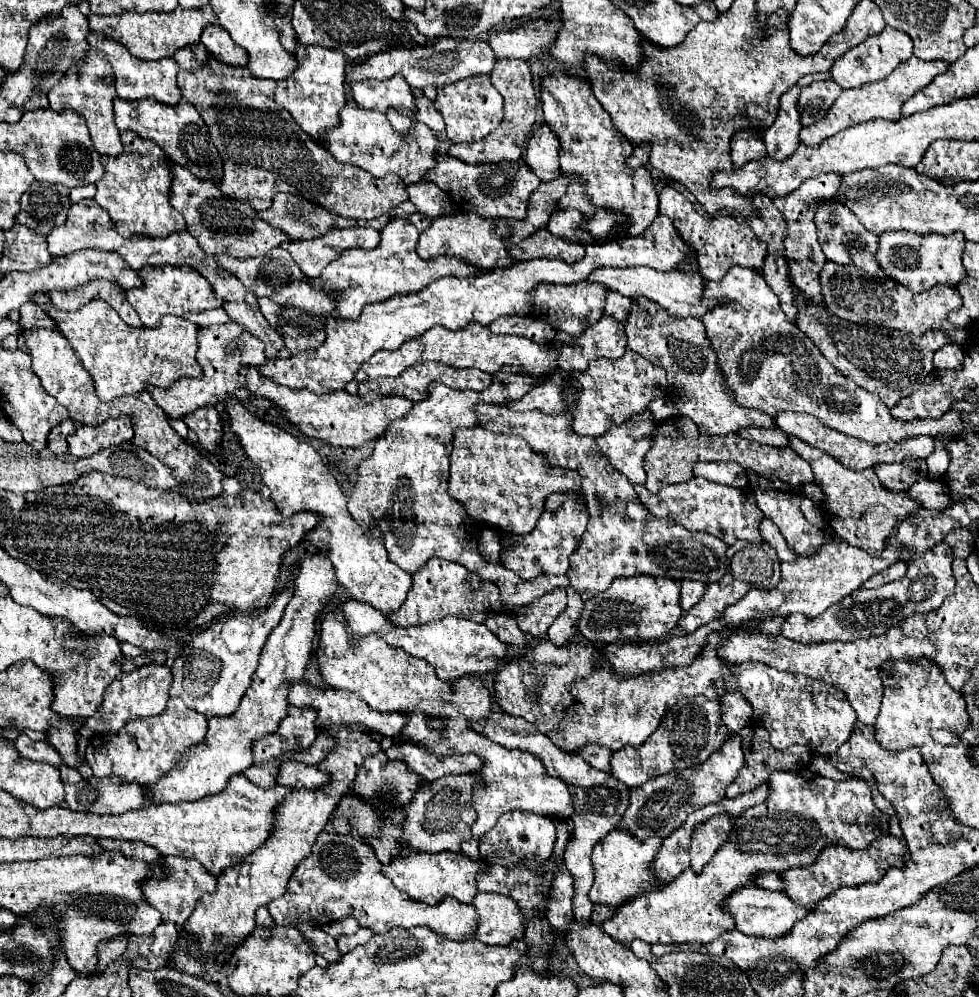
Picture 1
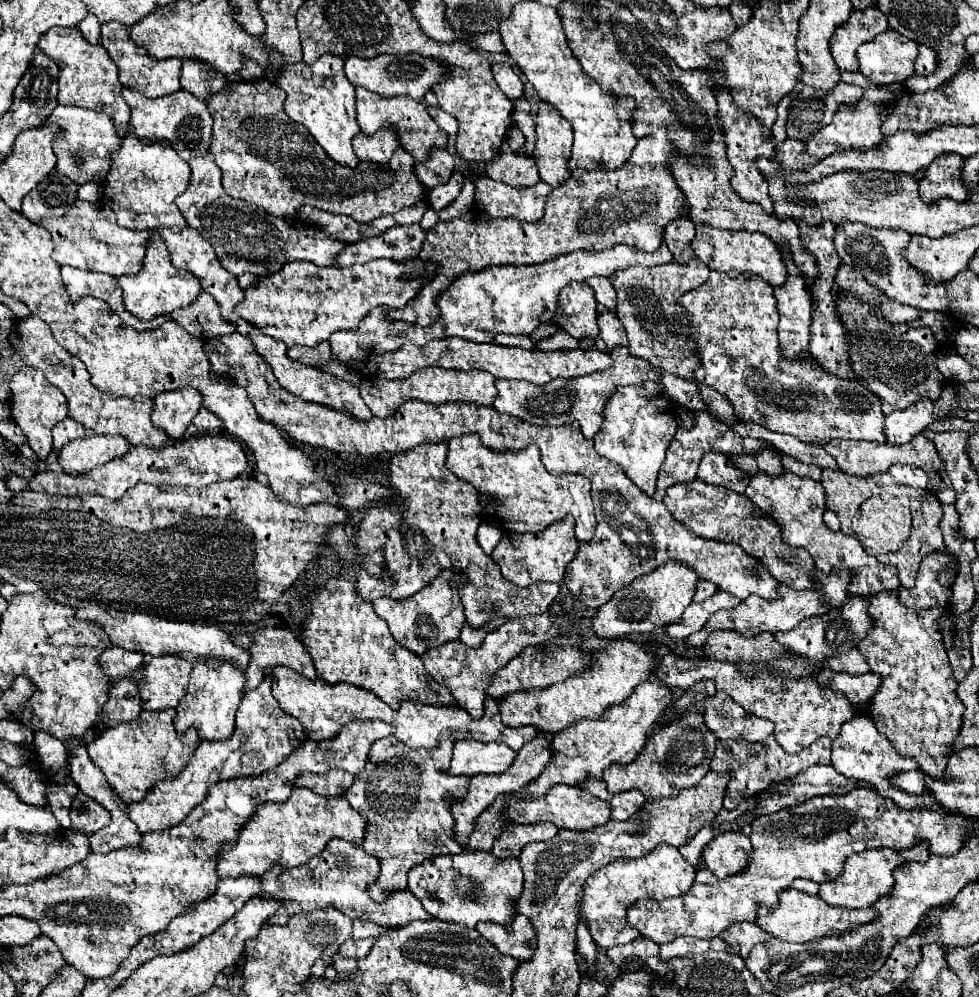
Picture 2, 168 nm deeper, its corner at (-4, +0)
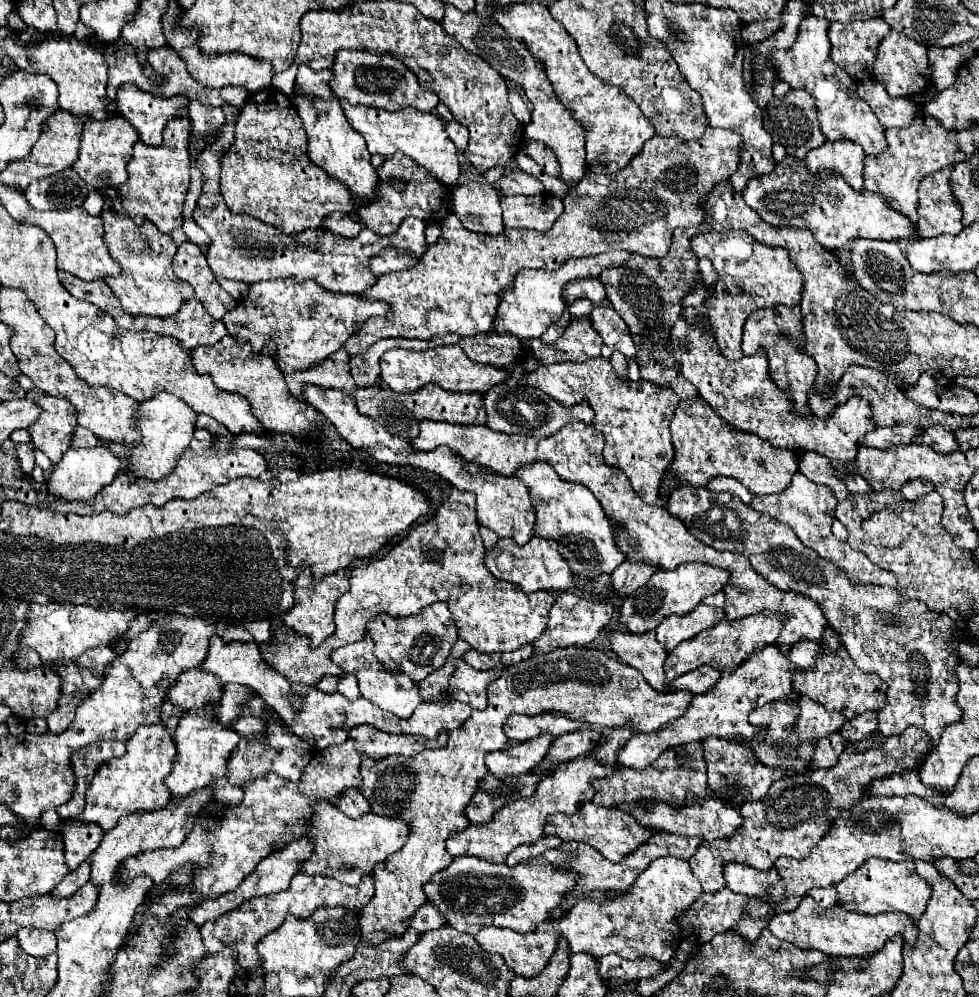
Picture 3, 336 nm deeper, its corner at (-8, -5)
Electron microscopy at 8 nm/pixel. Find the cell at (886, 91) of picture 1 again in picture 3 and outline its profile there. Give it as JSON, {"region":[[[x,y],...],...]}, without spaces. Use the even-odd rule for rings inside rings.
{"region":[[[837,139],[837,143],[823,143],[817,149],[807,153],[807,167],[819,179],[827,179],[829,173],[837,171],[845,177],[845,181],[855,187],[855,191],[863,189],[863,147],[851,143],[849,139]]]}

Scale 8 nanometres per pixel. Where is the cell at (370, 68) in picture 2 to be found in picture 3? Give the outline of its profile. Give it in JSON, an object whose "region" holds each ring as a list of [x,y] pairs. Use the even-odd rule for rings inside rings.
{"region":[[[337,51],[333,65],[335,79],[331,89],[339,99],[347,99],[351,105],[369,105],[377,109],[397,111],[403,107],[415,107],[417,111],[431,111],[439,99],[435,93],[425,93],[419,87],[417,75],[407,69],[399,59],[389,55],[371,55],[367,51]]]}

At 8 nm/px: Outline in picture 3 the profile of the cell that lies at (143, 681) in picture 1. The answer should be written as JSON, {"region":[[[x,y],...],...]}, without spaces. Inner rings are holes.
{"region":[[[183,671],[183,675],[179,675],[179,679],[175,681],[175,687],[171,687],[171,691],[167,691],[165,701],[189,711],[189,709],[197,709],[203,707],[211,701],[219,701],[223,693],[223,683],[207,673],[207,671]]]}

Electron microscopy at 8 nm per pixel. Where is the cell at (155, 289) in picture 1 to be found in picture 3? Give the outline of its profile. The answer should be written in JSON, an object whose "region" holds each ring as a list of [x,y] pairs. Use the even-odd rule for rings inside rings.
{"region":[[[117,189],[103,191],[105,205],[103,205],[103,223],[105,223],[105,245],[113,259],[121,263],[121,275],[105,277],[107,285],[119,297],[121,307],[129,315],[155,315],[155,317],[169,317],[183,307],[187,299],[195,295],[193,287],[183,283],[171,267],[171,259],[177,251],[171,235],[161,233],[153,223],[145,223],[137,227],[123,211]]]}

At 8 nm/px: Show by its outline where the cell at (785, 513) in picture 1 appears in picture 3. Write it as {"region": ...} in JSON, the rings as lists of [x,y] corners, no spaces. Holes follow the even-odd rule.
{"region":[[[795,473],[791,485],[783,493],[779,493],[779,495],[755,495],[751,501],[751,507],[755,511],[767,513],[767,515],[775,517],[777,521],[783,521],[789,527],[793,527],[793,531],[801,539],[801,543],[805,543],[809,549],[813,549],[819,557],[835,563],[847,575],[847,579],[851,583],[855,583],[855,585],[871,583],[871,585],[895,587],[895,575],[891,575],[889,571],[883,571],[881,567],[871,563],[865,553],[853,551],[849,543],[841,543],[833,537],[831,524],[835,520],[836,506],[837,499],[835,499],[831,487],[813,483],[803,473]]]}

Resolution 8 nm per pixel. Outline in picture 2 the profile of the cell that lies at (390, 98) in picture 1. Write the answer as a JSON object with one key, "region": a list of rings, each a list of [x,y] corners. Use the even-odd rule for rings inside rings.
{"region":[[[357,88],[357,124],[361,126],[361,132],[371,136],[383,126],[391,126],[397,132],[397,140],[401,148],[405,148],[415,160],[425,162],[429,158],[429,152],[433,148],[447,148],[447,132],[443,132],[433,118],[429,116],[427,108],[413,98],[379,98],[379,94],[371,94],[369,90]]]}

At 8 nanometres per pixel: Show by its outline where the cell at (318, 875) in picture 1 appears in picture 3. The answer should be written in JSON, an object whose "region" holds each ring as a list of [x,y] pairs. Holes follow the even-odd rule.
{"region":[[[297,873],[291,879],[291,885],[287,891],[281,891],[277,895],[249,899],[241,907],[237,907],[235,911],[229,911],[227,915],[221,915],[219,919],[205,923],[201,929],[201,939],[203,939],[203,945],[207,947],[209,953],[219,953],[223,947],[229,945],[229,947],[233,947],[233,955],[241,967],[253,967],[253,965],[259,965],[257,963],[259,955],[255,953],[255,945],[265,935],[275,931],[285,921],[285,917],[289,913],[295,917],[307,919],[319,907],[337,907],[339,905],[339,907],[355,911],[359,915],[359,911],[369,903],[369,899],[371,899],[371,875],[365,875],[357,887],[351,887],[351,885],[339,883],[337,879]]]}

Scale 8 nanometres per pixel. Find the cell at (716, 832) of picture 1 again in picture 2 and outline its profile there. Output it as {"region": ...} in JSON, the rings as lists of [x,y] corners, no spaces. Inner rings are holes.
{"region":[[[723,832],[703,848],[703,860],[717,878],[729,878],[749,866],[753,846],[747,836],[737,832]]]}

